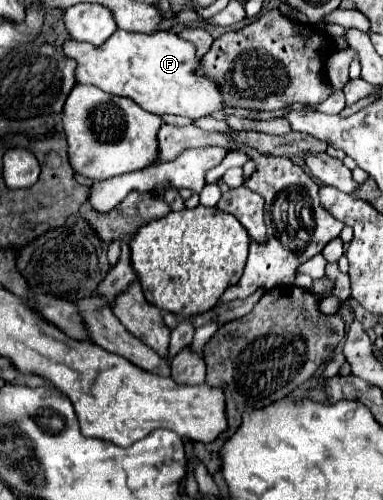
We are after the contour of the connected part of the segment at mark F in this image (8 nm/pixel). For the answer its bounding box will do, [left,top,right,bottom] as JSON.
[61,29,249,119]

